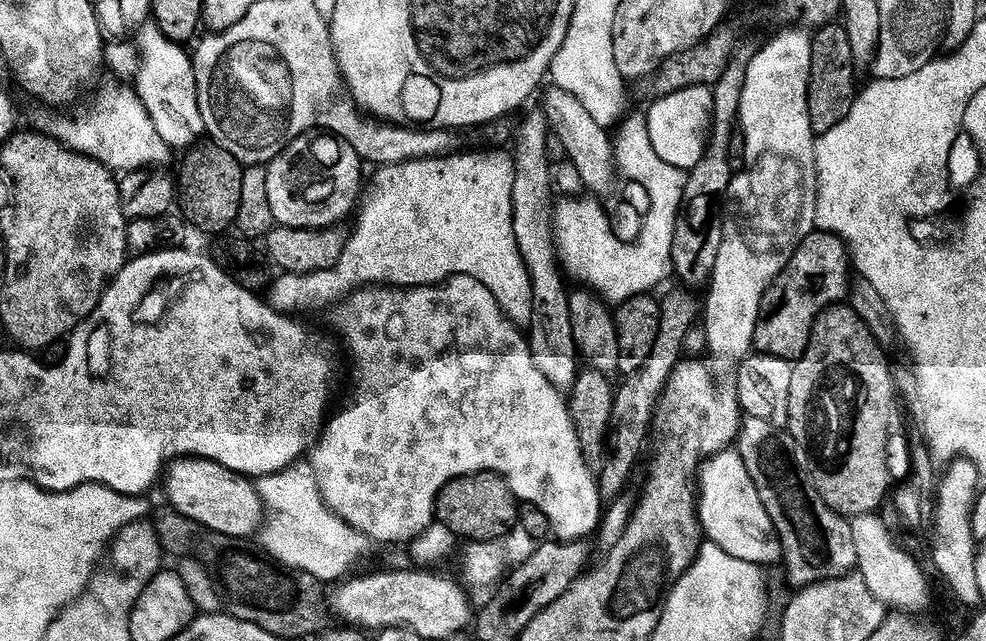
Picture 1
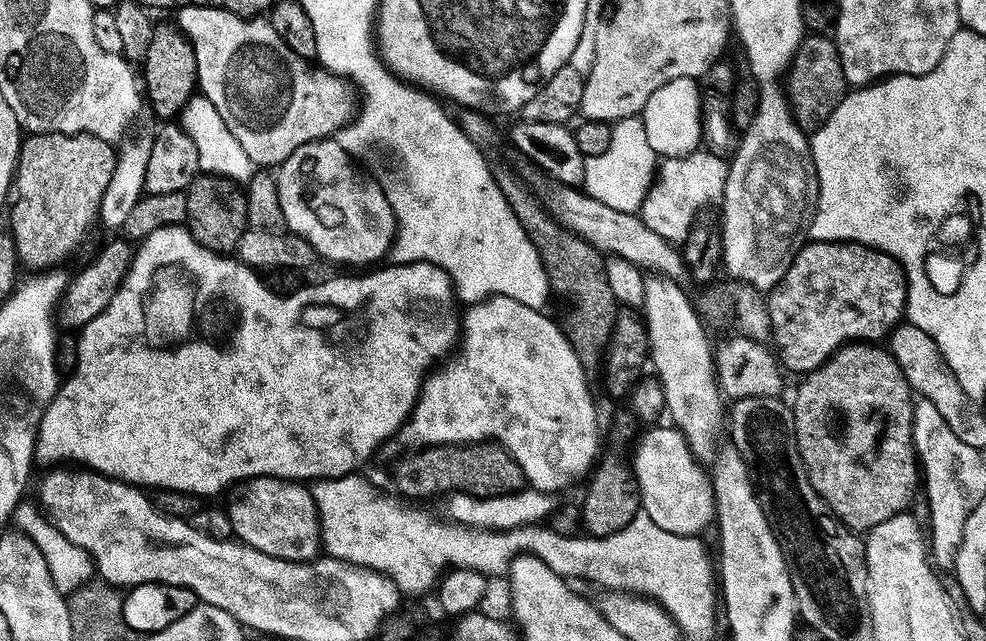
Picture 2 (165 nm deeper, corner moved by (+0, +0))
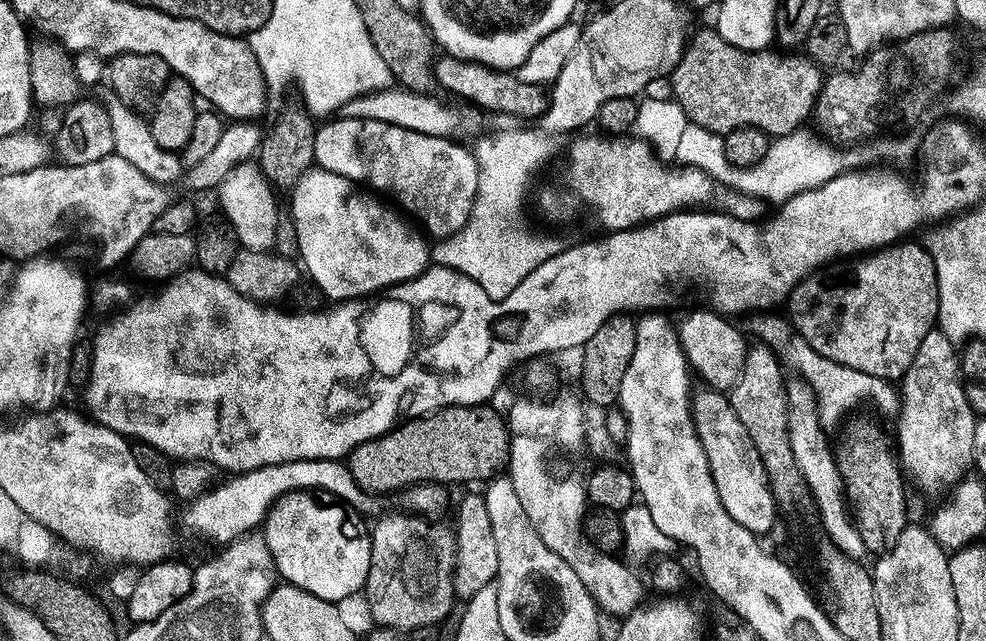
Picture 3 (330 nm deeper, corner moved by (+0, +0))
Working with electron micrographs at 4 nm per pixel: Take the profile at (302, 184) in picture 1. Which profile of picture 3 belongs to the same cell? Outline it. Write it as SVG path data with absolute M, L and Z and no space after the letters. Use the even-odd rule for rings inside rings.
M313 166L292 185L290 195L292 195L290 219L298 230L299 263L307 275L308 272L312 275L309 276L311 283L317 284L329 301L358 300L383 293L396 284L405 284L406 281L413 280L429 267L430 244L427 244L429 241L419 231L416 233L399 211L391 212L383 199L369 194L352 181L325 168Z

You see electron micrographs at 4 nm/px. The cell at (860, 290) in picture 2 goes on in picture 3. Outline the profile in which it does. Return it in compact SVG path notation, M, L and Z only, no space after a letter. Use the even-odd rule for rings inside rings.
M897 242L863 258L817 270L805 278L786 301L786 316L795 332L830 362L862 370L862 374L874 374L874 378L900 382L926 334L937 327L940 315L938 278L932 258L923 243L908 243L912 242Z

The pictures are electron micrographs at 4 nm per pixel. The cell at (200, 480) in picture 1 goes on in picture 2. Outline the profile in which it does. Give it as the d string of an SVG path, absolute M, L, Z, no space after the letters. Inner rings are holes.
M256 476L253 480L245 480L239 485L236 497L232 505L226 508L229 522L232 524L232 532L235 539L242 544L248 544L254 550L262 554L270 554L274 558L283 560L314 560L321 555L322 541L320 539L320 519L316 503L311 491L303 483L294 480L283 480L277 476Z

